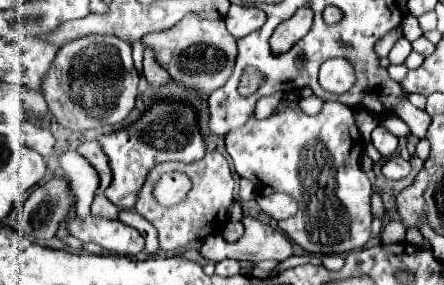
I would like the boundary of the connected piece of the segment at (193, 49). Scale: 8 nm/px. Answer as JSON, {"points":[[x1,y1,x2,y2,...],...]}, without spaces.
{"points":[[186,16,186,20,178,22,170,30,148,34,142,38,142,42,156,50,158,60,164,60,162,68,166,68,174,80,196,86,206,94,226,84,226,80,232,76,238,54,236,40,226,30,224,20,198,20,196,16]]}

